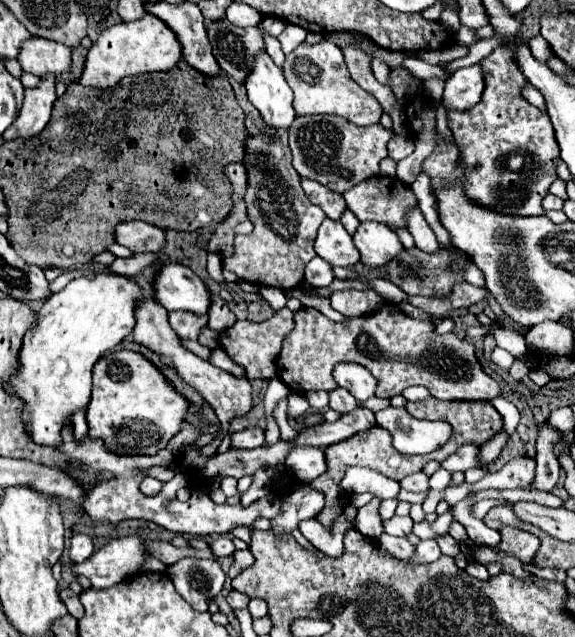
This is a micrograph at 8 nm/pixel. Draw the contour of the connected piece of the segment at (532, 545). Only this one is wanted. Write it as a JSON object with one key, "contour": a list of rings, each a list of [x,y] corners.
{"contour":[[[503,526],[499,530],[499,534],[501,534],[501,542],[493,548],[495,552],[515,556],[525,564],[533,564],[533,558],[539,550],[537,536],[533,536],[531,532],[525,532],[521,528],[513,528],[513,526]]]}

